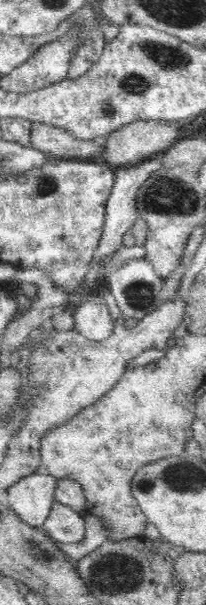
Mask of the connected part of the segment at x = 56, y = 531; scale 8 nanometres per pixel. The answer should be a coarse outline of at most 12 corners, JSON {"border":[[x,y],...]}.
{"border":[[54,500],[42,528],[59,543],[80,543],[85,520]]}

